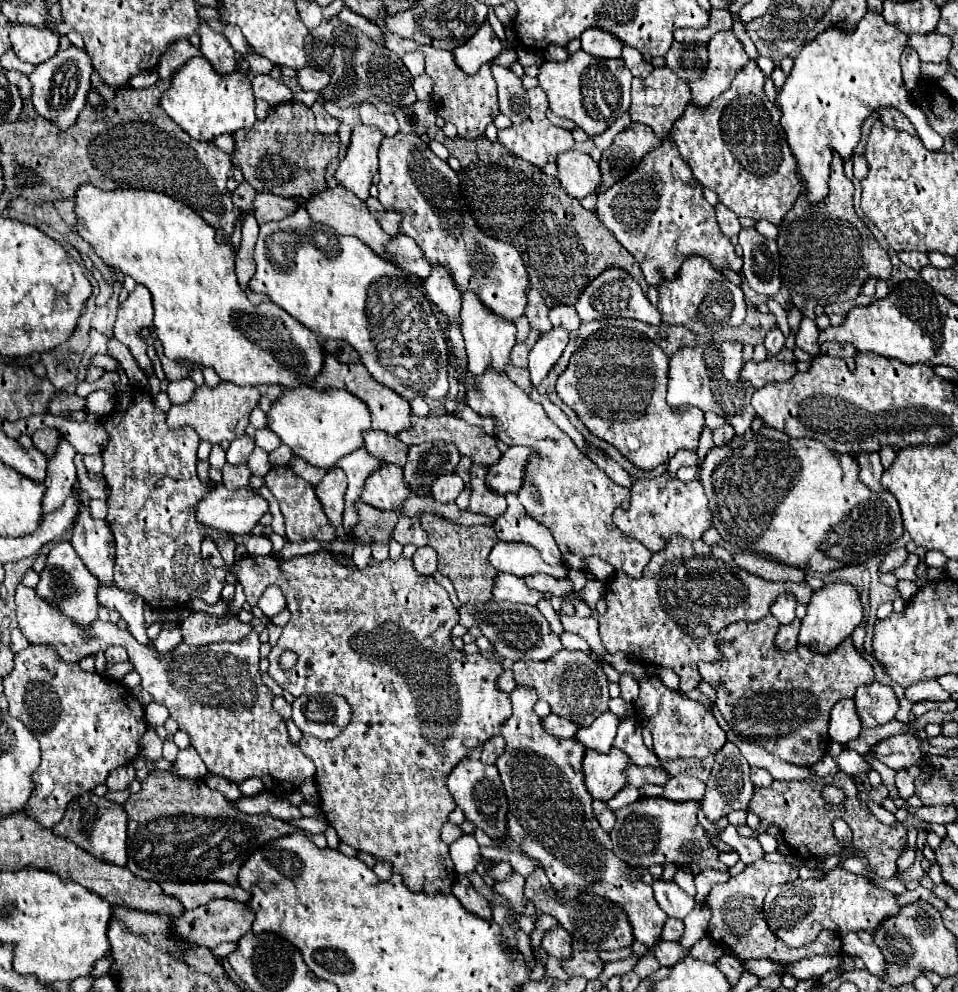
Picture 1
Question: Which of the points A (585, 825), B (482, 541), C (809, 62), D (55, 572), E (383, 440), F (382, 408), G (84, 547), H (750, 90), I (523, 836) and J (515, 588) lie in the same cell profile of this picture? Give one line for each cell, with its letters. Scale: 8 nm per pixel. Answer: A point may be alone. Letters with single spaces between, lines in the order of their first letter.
A I
B
C
D
E
F
G
H
J

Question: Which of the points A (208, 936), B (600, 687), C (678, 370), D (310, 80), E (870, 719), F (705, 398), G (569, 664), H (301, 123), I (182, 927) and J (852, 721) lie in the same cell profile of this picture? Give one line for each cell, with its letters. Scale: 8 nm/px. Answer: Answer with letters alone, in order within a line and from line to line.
A I
B G
C F
D
E
H
J

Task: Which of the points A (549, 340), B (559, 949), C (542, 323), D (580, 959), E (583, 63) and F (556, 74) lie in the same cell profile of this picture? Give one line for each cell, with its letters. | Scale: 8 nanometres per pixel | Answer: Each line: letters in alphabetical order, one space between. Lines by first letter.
A
B
C
D
E F

